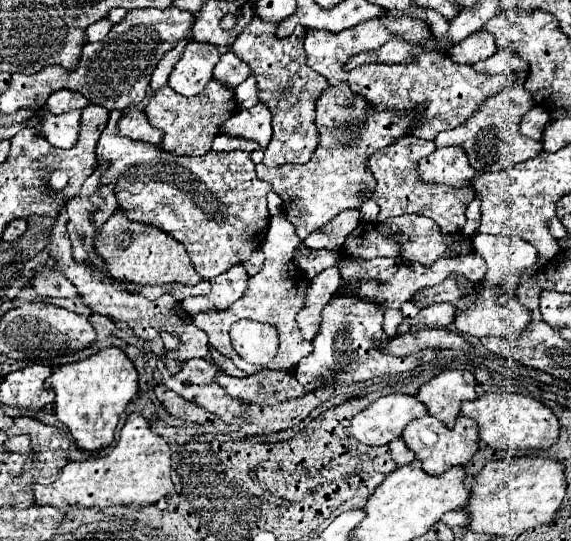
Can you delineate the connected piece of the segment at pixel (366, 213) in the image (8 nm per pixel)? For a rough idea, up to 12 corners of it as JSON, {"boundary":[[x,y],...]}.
{"boundary":[[370,197],[360,207],[360,219],[376,223],[378,205]]}

